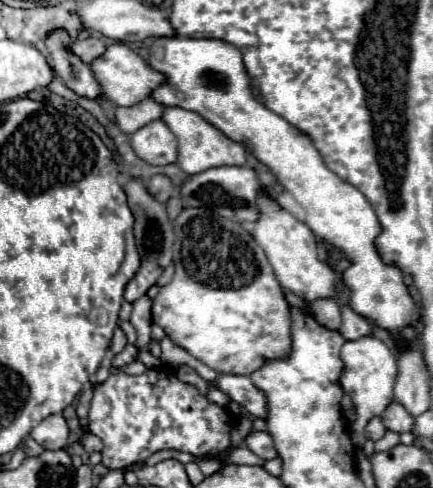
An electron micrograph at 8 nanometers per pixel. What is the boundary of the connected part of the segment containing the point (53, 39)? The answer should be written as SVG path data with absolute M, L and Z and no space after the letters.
M54 28L44 38L44 50L52 64L52 68L58 72L58 76L66 82L70 90L74 90L80 96L86 98L98 98L100 86L90 70L88 64L84 64L72 50L72 38L66 28Z

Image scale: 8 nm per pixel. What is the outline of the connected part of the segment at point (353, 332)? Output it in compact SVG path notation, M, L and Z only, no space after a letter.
M344 306L342 308L342 326L340 326L340 334L346 340L358 340L362 336L370 336L372 334L372 322L368 318L362 318L360 314L356 314L352 308Z

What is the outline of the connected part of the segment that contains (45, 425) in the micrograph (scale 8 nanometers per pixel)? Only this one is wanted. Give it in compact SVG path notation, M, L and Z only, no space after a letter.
M54 414L54 416L48 416L46 420L42 420L30 434L38 444L42 444L44 448L48 450L60 450L60 448L66 448L68 446L68 436L70 436L70 430L68 430L68 424L64 420L62 414Z

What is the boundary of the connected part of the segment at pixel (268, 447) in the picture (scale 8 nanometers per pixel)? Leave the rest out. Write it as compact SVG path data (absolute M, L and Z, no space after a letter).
M254 432L246 436L246 446L262 460L272 460L278 456L278 452L274 450L274 440L270 438L268 432Z

